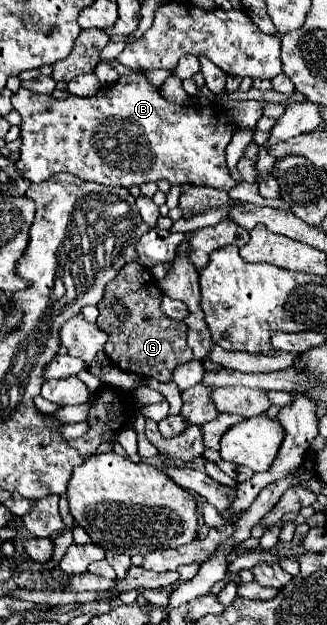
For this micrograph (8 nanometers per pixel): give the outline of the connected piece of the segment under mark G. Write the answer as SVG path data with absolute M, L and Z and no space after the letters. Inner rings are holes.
M136 263L124 265L124 269L120 269L120 273L106 285L104 301L98 305L100 317L96 325L108 333L104 353L114 367L140 377L152 377L160 383L170 383L174 369L192 361L192 355L186 345L186 325L166 317L160 309L160 301L162 295L150 269ZM114 303L120 303L126 313L118 315L114 311Z

